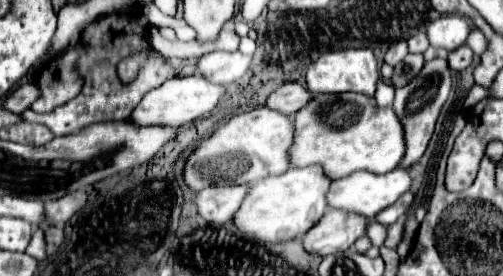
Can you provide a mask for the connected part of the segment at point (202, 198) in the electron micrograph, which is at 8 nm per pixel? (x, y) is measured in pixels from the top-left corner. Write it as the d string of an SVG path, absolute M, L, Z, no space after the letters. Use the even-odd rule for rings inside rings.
M250 184L242 186L210 186L194 194L192 202L198 208L198 214L208 222L224 224L232 220L234 212L242 204Z

